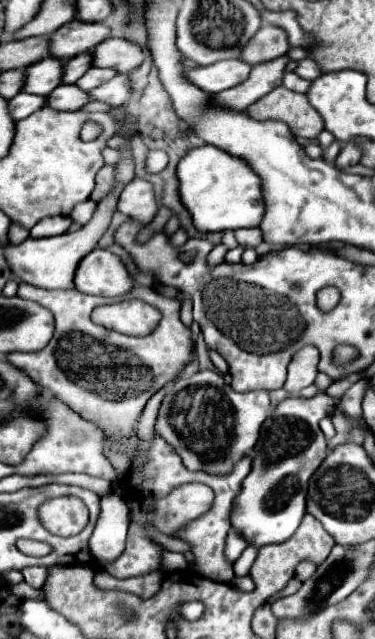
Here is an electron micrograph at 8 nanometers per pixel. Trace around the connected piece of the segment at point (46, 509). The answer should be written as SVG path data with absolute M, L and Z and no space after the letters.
M76 496L47 500L38 508L38 513L44 527L52 534L62 537L79 534L89 521L85 504Z

